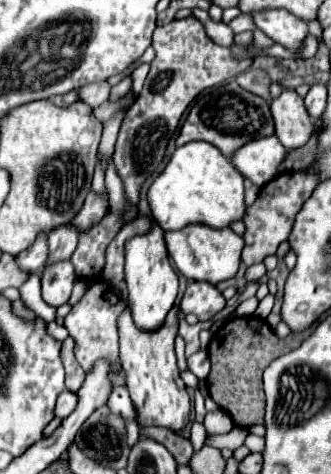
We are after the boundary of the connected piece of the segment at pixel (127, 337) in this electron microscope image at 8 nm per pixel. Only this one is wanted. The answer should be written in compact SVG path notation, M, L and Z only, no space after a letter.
M126 307L126 311L122 311L122 317L118 317L122 369L126 375L126 387L136 405L138 425L160 425L178 431L188 423L190 395L180 377L174 353L174 337L178 333L180 321L178 315L180 309L172 307L170 315L166 317L166 323L162 323L158 331L138 331L138 327L134 327L134 319L130 319L130 307Z

